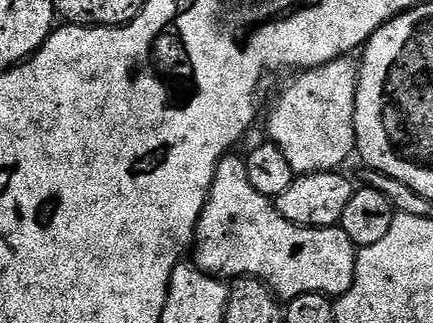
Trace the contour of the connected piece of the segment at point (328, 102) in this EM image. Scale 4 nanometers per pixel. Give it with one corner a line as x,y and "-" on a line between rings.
343,56
323,66
301,71
295,77
298,79
275,100
270,119
266,122
266,130
270,133
267,135
269,141
284,152
296,176
338,170
350,157
355,157
358,144
354,127
358,64
357,57

